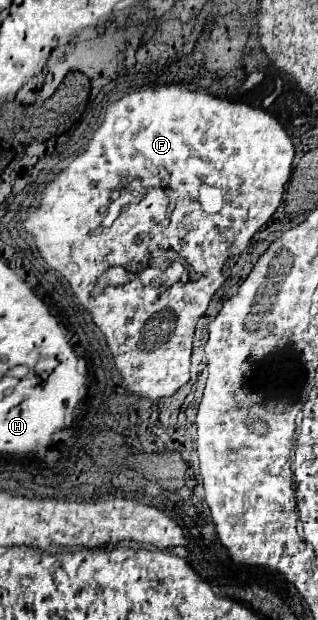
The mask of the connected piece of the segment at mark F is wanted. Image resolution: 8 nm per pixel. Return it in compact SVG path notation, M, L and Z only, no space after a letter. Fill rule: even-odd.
M147 88L111 102L87 150L45 186L41 202L25 220L23 230L33 236L47 266L69 280L73 294L103 332L129 394L155 402L189 382L195 324L213 294L229 278L231 266L249 246L253 234L281 204L285 184L291 178L293 156L295 148L283 124L261 108L221 100L205 90ZM133 180L141 180L141 186L151 194L139 204L123 208L115 224L103 228L101 202L111 198L111 188ZM113 266L129 272L129 280L117 286L109 284L103 290L97 288L101 274Z

